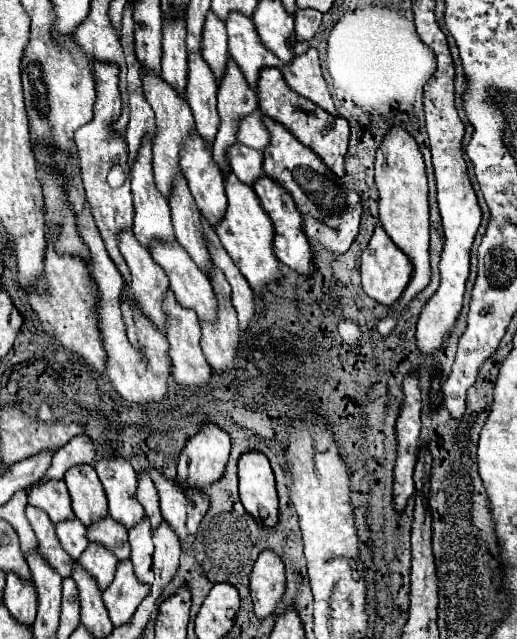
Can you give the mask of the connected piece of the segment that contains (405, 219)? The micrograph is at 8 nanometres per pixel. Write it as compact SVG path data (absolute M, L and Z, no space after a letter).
M392 127L384 137L382 145L376 151L376 187L380 191L380 225L394 241L398 249L402 249L412 261L412 279L404 289L402 297L392 309L392 315L380 319L378 331L386 337L398 323L398 313L402 313L412 297L422 293L430 283L430 259L428 259L428 241L430 241L430 207L428 207L428 183L426 183L426 167L422 161L422 153L416 141L404 133L404 129Z

